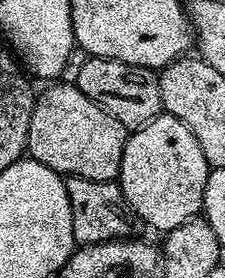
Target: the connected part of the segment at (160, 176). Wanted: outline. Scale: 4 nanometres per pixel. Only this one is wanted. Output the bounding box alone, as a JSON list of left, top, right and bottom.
[118,112,209,231]

